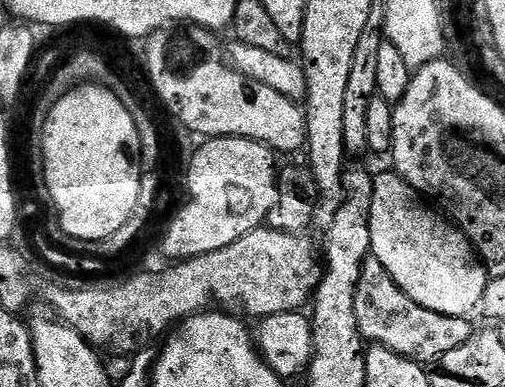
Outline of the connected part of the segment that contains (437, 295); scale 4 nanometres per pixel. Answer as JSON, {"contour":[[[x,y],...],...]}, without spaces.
{"contour":[[[388,171],[378,174],[371,204],[371,253],[379,260],[381,267],[385,267],[397,287],[421,307],[441,315],[470,318],[471,312],[474,314],[481,303],[481,295],[489,280],[487,270],[472,249],[471,240],[459,230],[459,226],[448,220],[442,212],[426,207],[431,208],[399,178],[398,173]]]}

